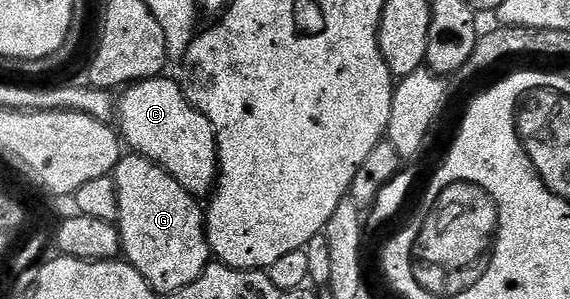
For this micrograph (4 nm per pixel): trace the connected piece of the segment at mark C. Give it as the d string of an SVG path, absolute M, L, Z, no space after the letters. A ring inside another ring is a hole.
M167 75L151 77L148 81L136 81L134 85L126 86L117 101L117 117L119 113L118 132L122 140L132 145L134 152L140 157L148 157L154 165L159 165L185 191L189 191L196 199L210 198L216 181L219 180L219 145L215 141L215 129L211 120L203 114L202 108L196 107L183 94L183 89L175 81L170 81Z

